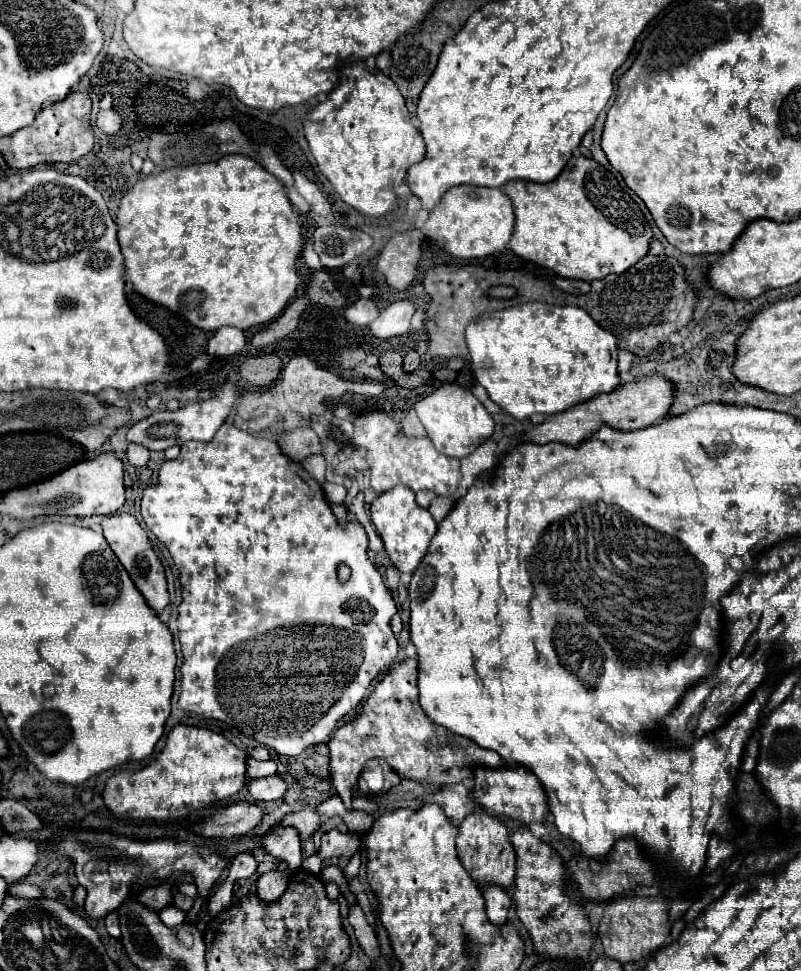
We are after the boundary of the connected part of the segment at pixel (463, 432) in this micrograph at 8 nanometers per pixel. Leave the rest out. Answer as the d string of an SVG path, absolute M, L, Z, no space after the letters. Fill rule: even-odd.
M445 383L425 399L415 403L415 411L419 421L423 423L427 437L431 439L433 447L447 457L463 459L471 455L481 443L485 443L493 433L493 417L485 411L481 401L469 393L467 389L459 387L457 383Z

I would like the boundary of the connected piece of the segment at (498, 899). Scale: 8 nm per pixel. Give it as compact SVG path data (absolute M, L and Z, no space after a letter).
M495 885L491 889L483 891L485 905L487 905L487 917L493 925L505 925L507 913L511 909L511 899L503 889L497 889Z

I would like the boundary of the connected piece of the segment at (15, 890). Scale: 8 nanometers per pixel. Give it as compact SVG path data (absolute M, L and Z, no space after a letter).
M19 881L19 883L9 885L9 895L29 901L29 899L39 899L41 897L41 889L37 885L29 885L25 881Z

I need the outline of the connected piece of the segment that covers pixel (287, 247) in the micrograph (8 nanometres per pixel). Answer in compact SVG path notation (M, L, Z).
M225 155L219 161L211 161L211 163L203 163L203 165L191 165L191 167L171 167L165 169L157 175L149 175L143 177L135 183L133 189L129 189L121 203L119 203L119 211L117 211L117 225L119 225L119 243L121 243L121 251L125 255L125 277L127 281L133 283L135 291L139 291L143 297L175 311L181 313L185 319L189 319L191 325L201 327L205 331L217 331L221 325L231 325L237 327L241 331L247 331L251 327L257 325L265 325L275 321L289 305L289 301L295 297L297 291L297 261L301 259L303 253L303 225L301 225L301 213L297 213L287 197L285 185L283 181L279 181L275 175L271 175L269 171L265 171L263 165L259 165L255 159L247 157L247 155Z

